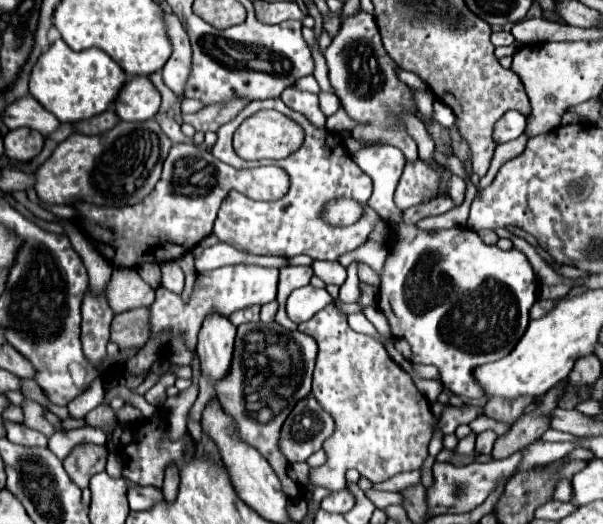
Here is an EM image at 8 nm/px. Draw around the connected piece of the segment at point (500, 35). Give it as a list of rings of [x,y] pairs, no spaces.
[[[494,30],[492,32],[492,44],[494,46],[508,46],[512,42],[514,42],[514,36],[510,32],[506,32],[506,30]]]

